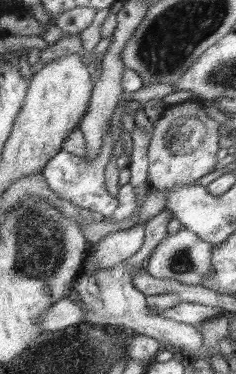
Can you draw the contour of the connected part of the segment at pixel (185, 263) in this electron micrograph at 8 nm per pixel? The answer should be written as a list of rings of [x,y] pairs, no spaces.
[[[181,228],[178,233],[167,234],[155,247],[144,268],[156,278],[172,279],[182,284],[200,285],[203,276],[210,273],[211,254],[214,246],[194,232]]]

